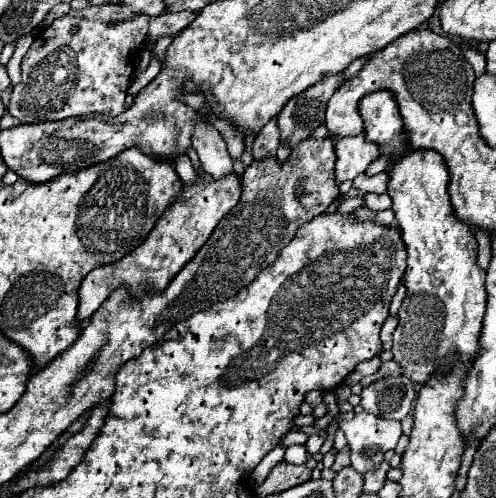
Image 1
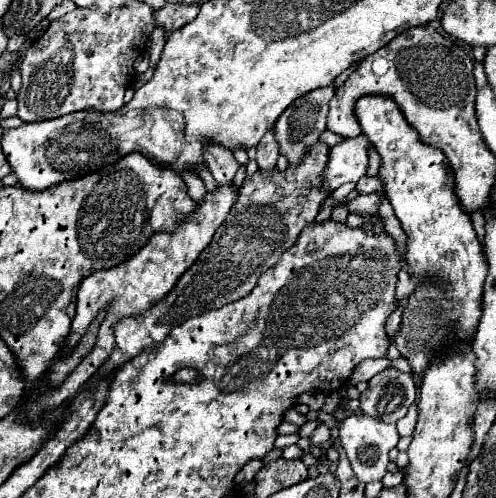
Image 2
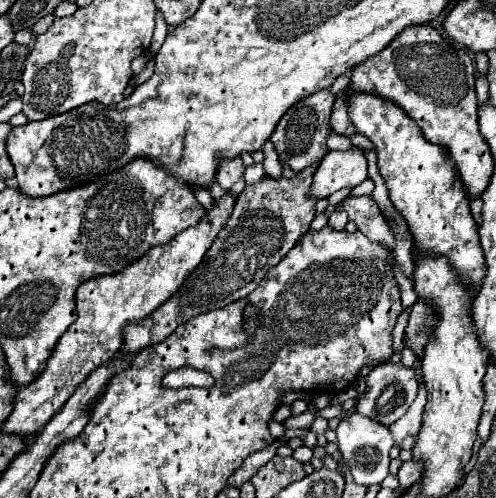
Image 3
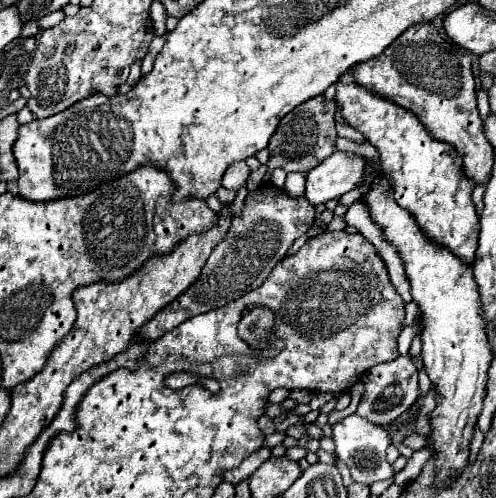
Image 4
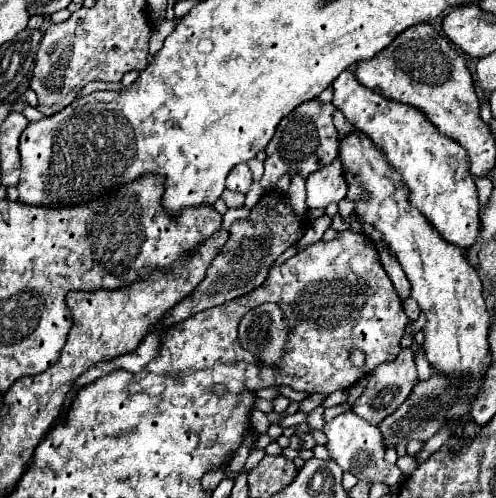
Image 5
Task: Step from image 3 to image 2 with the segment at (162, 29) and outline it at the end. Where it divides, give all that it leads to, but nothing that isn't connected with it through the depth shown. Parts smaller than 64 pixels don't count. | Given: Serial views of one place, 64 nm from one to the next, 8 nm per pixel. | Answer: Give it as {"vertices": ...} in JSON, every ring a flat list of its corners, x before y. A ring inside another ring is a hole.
{"vertices":[[154,28,152,36,150,36,150,44,148,44,148,54,150,54,150,66,156,68,160,54,164,48,164,30,162,28]]}

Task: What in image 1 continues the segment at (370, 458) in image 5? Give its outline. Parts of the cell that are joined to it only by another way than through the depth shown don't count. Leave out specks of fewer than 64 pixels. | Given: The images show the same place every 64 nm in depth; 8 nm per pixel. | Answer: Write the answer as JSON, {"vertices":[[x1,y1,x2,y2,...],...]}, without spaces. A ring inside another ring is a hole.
{"vertices":[[360,412,344,422,342,430,350,446,352,468,360,474,376,468,384,460,384,452,392,450,402,436,402,424,398,420,386,420,368,412]]}

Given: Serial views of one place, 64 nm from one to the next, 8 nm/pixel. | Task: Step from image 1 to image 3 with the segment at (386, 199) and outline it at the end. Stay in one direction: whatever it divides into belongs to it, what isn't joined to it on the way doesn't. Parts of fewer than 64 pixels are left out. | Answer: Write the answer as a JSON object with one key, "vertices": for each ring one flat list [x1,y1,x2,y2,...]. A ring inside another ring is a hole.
{"vertices":[[350,196,340,206,348,212,348,218,356,222,358,230,372,242,384,244,388,250,394,250,394,236,380,216,380,208,372,196]]}

